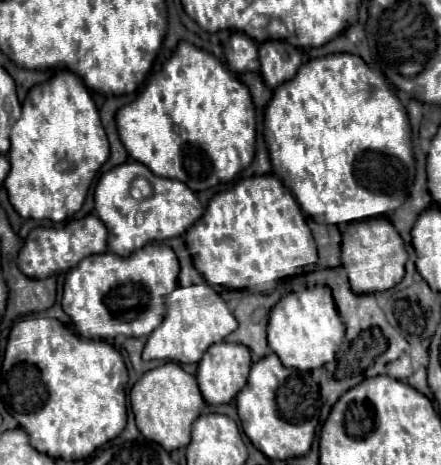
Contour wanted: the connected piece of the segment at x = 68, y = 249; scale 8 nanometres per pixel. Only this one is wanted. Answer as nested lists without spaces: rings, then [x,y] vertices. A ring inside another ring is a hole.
[[[87,215],[83,219],[67,221],[59,227],[35,227],[19,251],[17,265],[31,279],[47,279],[53,275],[67,273],[81,259],[85,259],[89,255],[105,253],[105,249],[107,249],[105,225],[101,223],[101,219],[97,219],[97,215]]]

